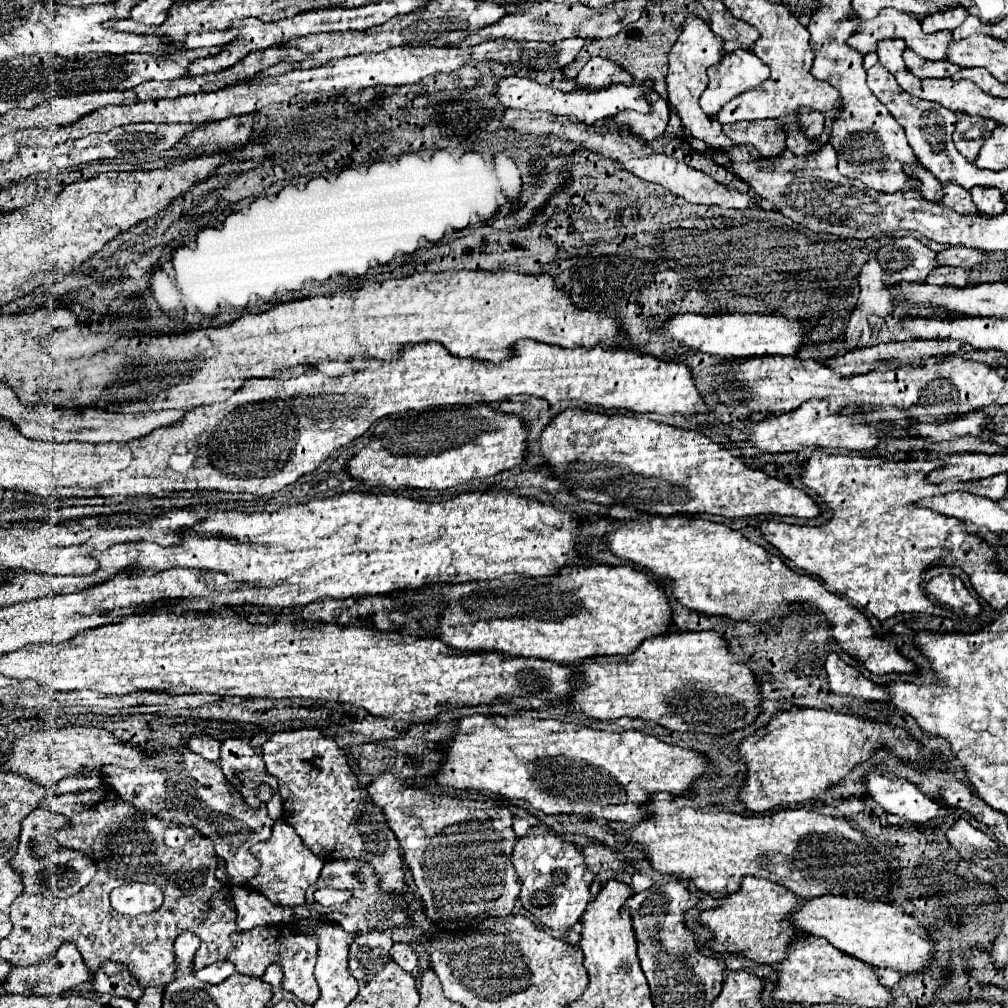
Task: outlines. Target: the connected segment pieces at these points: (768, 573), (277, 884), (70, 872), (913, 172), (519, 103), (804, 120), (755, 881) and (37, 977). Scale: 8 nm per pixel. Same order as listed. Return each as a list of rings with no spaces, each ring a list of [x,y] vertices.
[[[655,515],[651,521],[625,519],[625,521],[619,521],[619,527],[613,521],[611,531],[601,541],[601,549],[609,549],[619,559],[635,563],[637,567],[645,569],[649,575],[653,575],[657,579],[671,581],[673,597],[681,605],[685,605],[687,609],[693,609],[697,613],[729,615],[735,619],[749,619],[749,621],[763,623],[767,619],[779,619],[779,617],[787,615],[789,603],[811,601],[817,605],[819,611],[823,611],[827,615],[827,621],[833,625],[833,637],[839,641],[843,651],[861,659],[871,673],[885,675],[885,673],[911,673],[911,671],[915,671],[915,665],[911,661],[907,661],[905,657],[901,657],[897,653],[895,645],[875,637],[875,633],[869,625],[869,619],[863,613],[859,613],[855,607],[851,607],[847,599],[841,599],[839,595],[827,591],[819,581],[811,579],[809,575],[799,575],[799,573],[791,571],[781,561],[781,557],[769,553],[767,549],[763,549],[757,543],[751,543],[741,533],[737,533],[721,523],[713,523],[707,519],[695,519],[695,517],[681,517],[681,515],[669,515],[669,517]]]
[[[275,821],[271,839],[253,845],[249,851],[253,851],[255,859],[261,863],[261,869],[257,875],[247,879],[247,887],[259,891],[265,895],[271,903],[277,903],[281,907],[299,907],[305,905],[305,893],[311,885],[317,883],[319,873],[325,865],[323,859],[313,855],[299,839],[299,835],[283,821]]]
[[[41,807],[33,809],[31,815],[23,819],[21,827],[21,839],[19,839],[19,851],[17,859],[11,861],[11,867],[23,875],[25,893],[49,893],[53,897],[69,897],[91,883],[91,879],[97,873],[97,863],[93,857],[73,851],[67,847],[59,847],[55,839],[55,831],[63,831],[65,827],[71,827],[69,819],[65,815],[57,815],[51,811],[45,811]]]
[[[905,167],[905,173],[919,179],[923,185],[921,185],[921,195],[929,201],[939,201],[941,199],[941,183],[933,177],[931,171],[927,171],[925,167]]]
[[[505,77],[501,81],[497,81],[495,87],[495,97],[503,107],[513,107],[519,111],[539,111],[539,113],[551,113],[555,117],[569,117],[569,119],[577,119],[579,123],[585,125],[593,125],[605,117],[615,115],[617,111],[623,109],[633,109],[639,113],[647,113],[649,111],[649,103],[643,97],[641,87],[625,87],[625,85],[611,85],[607,89],[599,89],[599,91],[569,91],[563,93],[555,87],[547,87],[547,85],[539,85],[537,81],[525,79],[525,77]]]
[[[801,109],[799,111],[799,123],[801,129],[809,135],[809,137],[819,137],[823,131],[823,115],[819,111],[813,109]]]
[[[747,875],[741,881],[741,889],[719,897],[719,905],[699,911],[697,923],[711,931],[707,947],[717,953],[749,957],[755,963],[779,963],[787,955],[787,945],[799,931],[789,923],[787,915],[799,903],[799,895],[787,891],[785,887],[771,883],[761,877]]]
[[[65,943],[59,947],[59,951],[41,963],[33,963],[33,965],[15,965],[9,973],[9,977],[5,979],[5,991],[7,993],[15,993],[15,995],[43,995],[43,993],[61,993],[67,991],[75,985],[81,985],[85,981],[91,979],[91,971],[85,963],[85,959],[81,957],[81,953],[77,951],[75,945]]]

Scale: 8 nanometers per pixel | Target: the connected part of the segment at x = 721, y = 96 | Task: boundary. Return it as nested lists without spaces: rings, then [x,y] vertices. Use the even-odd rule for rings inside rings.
[[[737,49],[709,67],[709,87],[701,95],[701,109],[715,117],[729,99],[761,85],[765,79],[769,79],[769,67],[753,51]]]

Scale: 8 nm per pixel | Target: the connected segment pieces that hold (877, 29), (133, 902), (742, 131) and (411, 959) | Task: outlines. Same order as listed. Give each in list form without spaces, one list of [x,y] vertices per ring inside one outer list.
[[[885,9],[875,19],[867,21],[867,23],[861,23],[861,31],[857,31],[857,35],[851,35],[851,39],[847,43],[849,43],[849,47],[853,47],[861,55],[865,55],[869,51],[875,51],[877,43],[881,39],[903,39],[907,43],[907,47],[913,49],[923,59],[947,59],[947,45],[951,41],[951,33],[949,31],[925,33],[921,29],[921,23],[913,15],[901,13],[901,11],[893,11],[893,9]]]
[[[125,883],[111,891],[111,905],[119,913],[139,915],[159,909],[163,903],[163,893],[153,883]]]
[[[773,119],[737,121],[723,125],[723,131],[735,145],[751,145],[763,157],[781,155],[785,151],[785,135],[781,131],[781,125]]]
[[[407,947],[405,949],[391,949],[391,957],[395,959],[395,963],[399,965],[399,967],[403,967],[405,971],[413,971],[415,967],[417,967],[417,959],[415,959],[415,953],[413,951],[407,951]]]

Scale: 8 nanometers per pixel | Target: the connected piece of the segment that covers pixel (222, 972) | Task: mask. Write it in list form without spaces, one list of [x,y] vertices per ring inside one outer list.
[[[217,961],[217,963],[209,965],[209,967],[203,967],[203,969],[197,971],[195,975],[197,975],[201,981],[205,981],[205,983],[221,983],[221,981],[225,981],[229,975],[233,975],[233,973],[235,973],[233,963],[229,963],[229,961]]]

